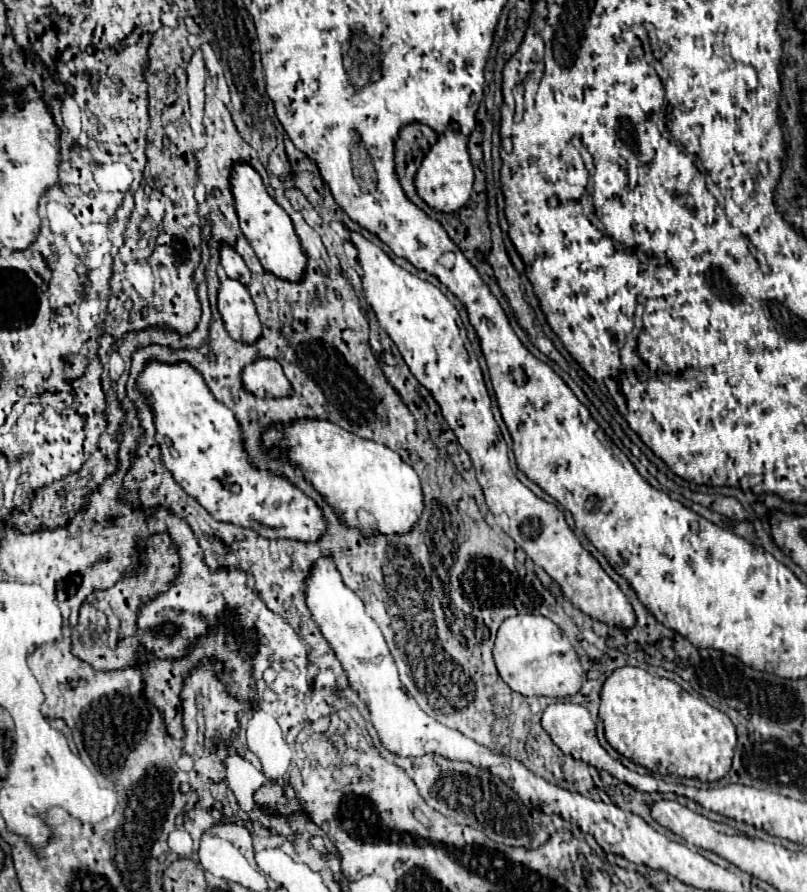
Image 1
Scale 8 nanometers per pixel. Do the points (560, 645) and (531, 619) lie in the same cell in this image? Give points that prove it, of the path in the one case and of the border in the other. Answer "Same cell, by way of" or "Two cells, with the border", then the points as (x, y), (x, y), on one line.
Same cell, by way of (542, 636)

